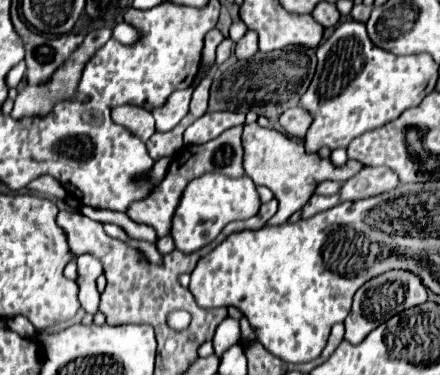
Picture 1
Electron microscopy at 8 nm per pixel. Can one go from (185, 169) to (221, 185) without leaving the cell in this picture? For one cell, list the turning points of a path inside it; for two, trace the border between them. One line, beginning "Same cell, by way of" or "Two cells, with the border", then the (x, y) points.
Two cells, with the border (171, 223), (181, 195), (193, 179), (207, 173), (220, 173), (230, 178), (241, 178), (245, 175)

